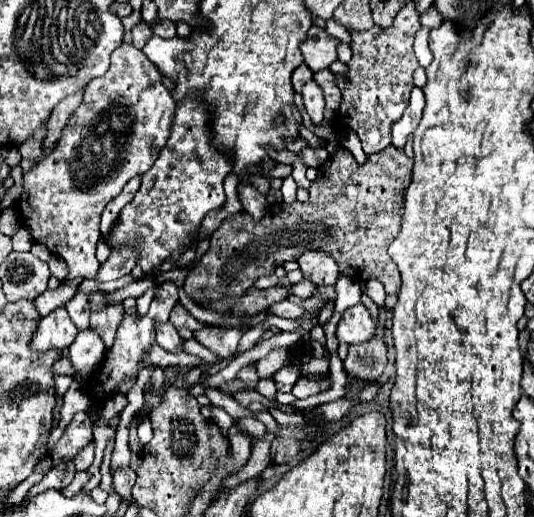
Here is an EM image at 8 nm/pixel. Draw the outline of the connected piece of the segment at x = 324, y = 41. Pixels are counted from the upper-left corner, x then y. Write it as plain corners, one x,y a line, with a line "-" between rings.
313,25
307,33
307,41
300,45
304,63
313,69
313,73
321,69
329,69
331,63
337,61
339,39
331,37
325,29

